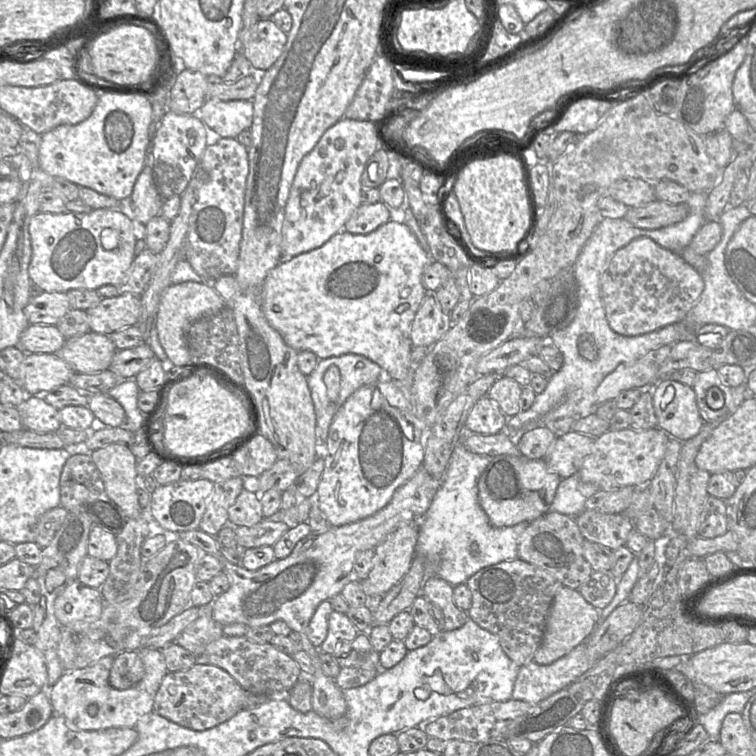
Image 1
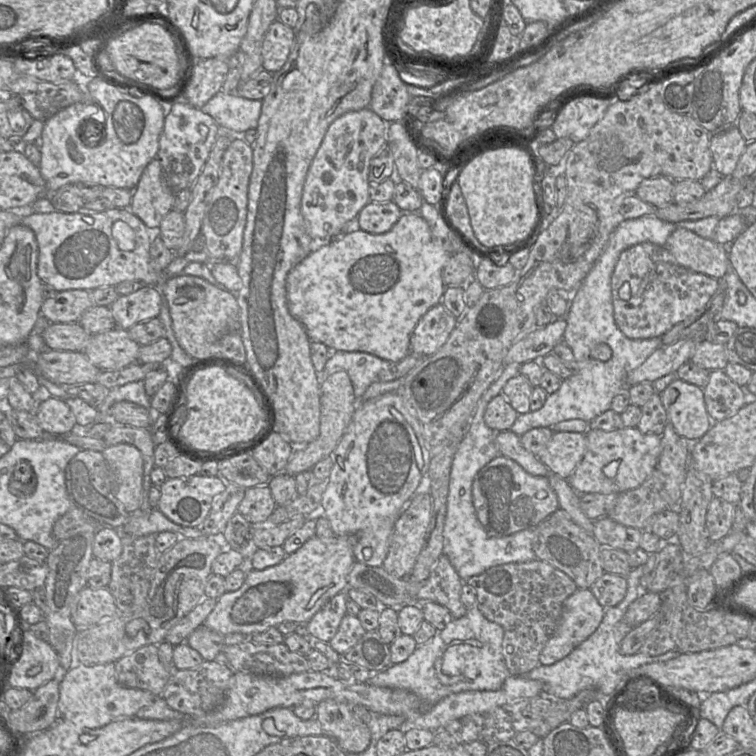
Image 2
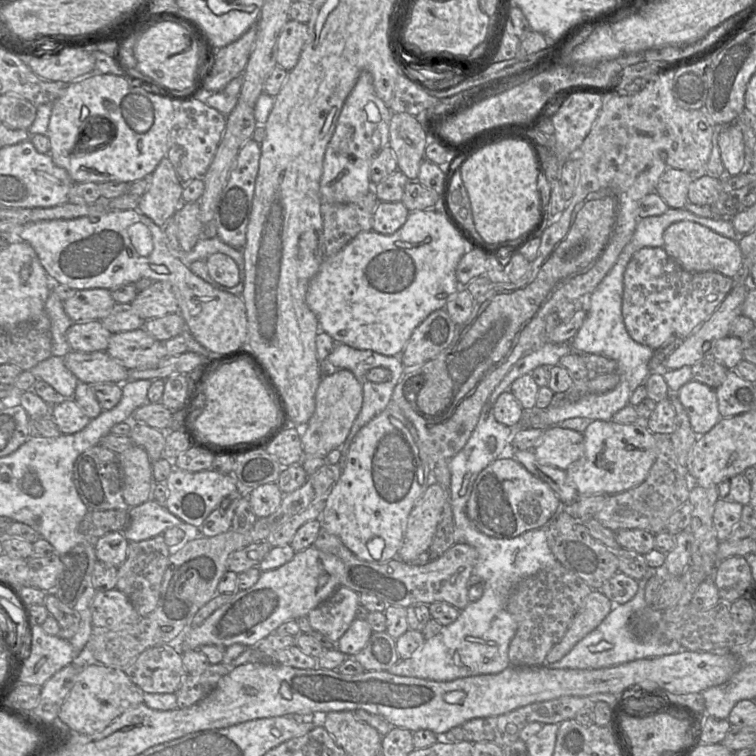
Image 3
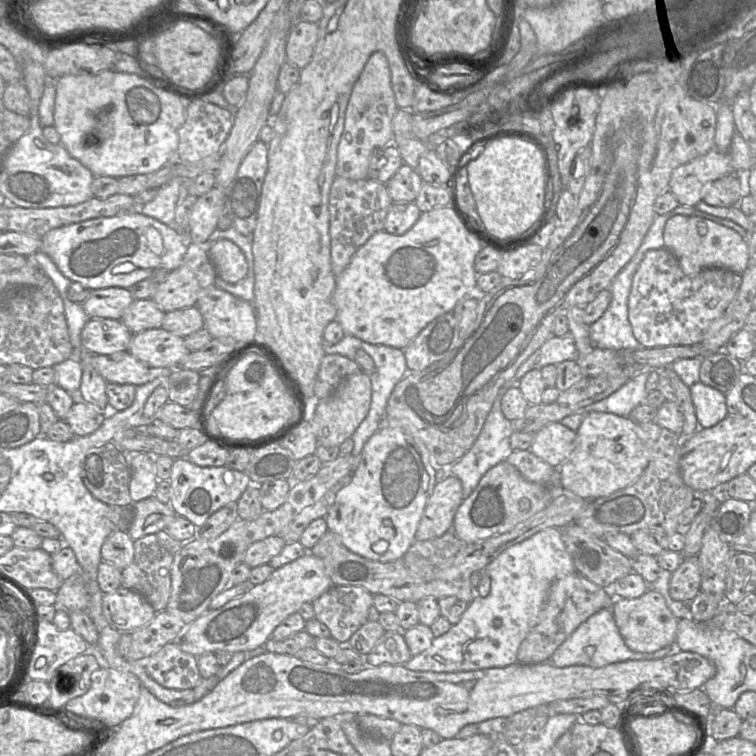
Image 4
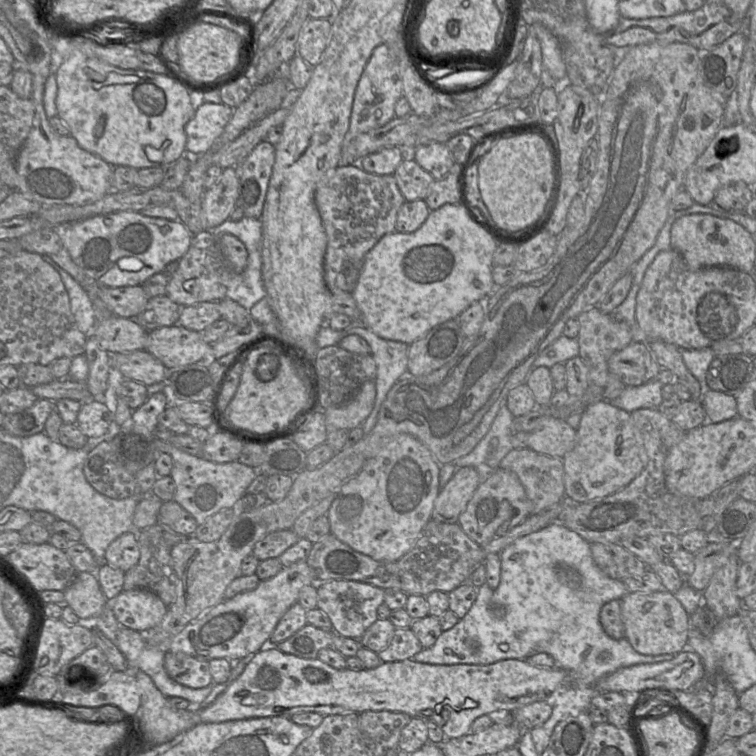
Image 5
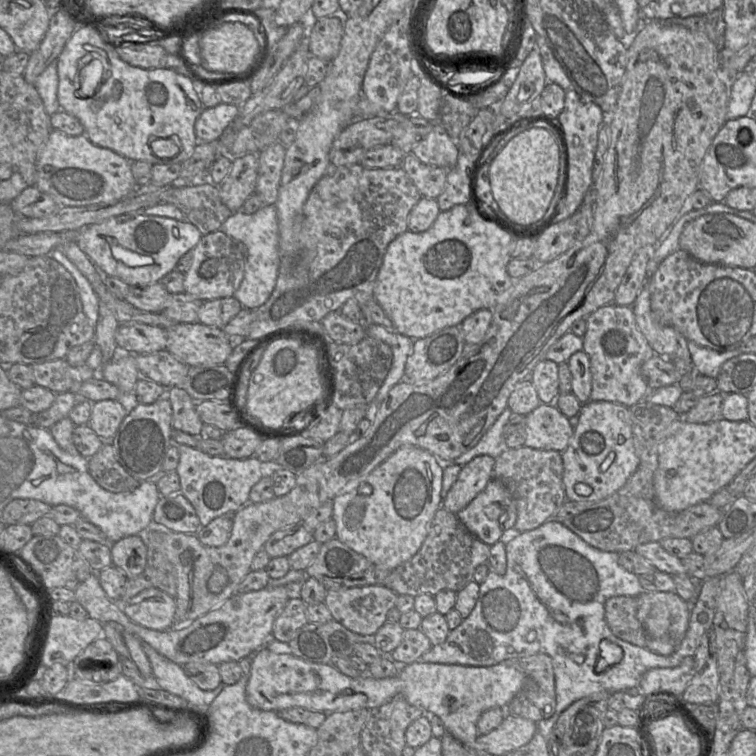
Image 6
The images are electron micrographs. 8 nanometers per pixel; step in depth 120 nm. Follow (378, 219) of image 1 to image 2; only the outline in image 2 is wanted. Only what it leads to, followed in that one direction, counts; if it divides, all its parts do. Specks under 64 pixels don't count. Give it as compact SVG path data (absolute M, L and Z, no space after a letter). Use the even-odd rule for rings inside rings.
M369 202L358 214L352 228L371 234L383 234L391 230L402 216L401 209L393 202Z

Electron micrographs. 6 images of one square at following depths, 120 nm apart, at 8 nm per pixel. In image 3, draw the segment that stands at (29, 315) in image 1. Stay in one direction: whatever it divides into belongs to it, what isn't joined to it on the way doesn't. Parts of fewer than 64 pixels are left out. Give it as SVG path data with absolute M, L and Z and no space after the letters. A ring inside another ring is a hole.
M92 288L77 290L63 307L73 322L101 320L105 318L116 304L109 289Z

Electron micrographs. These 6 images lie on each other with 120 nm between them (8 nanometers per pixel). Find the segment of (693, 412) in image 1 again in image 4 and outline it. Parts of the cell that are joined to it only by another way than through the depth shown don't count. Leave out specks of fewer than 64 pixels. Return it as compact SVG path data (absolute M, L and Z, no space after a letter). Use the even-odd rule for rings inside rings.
M701 381L689 389L699 428L710 428L728 415L724 393Z

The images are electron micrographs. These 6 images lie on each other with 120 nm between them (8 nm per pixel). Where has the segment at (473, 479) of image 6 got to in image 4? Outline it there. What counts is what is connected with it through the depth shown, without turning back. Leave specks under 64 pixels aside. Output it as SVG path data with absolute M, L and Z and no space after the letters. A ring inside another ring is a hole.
M449 475L437 482L418 525L415 540L438 538L452 530L455 514L463 500L462 484L456 476Z

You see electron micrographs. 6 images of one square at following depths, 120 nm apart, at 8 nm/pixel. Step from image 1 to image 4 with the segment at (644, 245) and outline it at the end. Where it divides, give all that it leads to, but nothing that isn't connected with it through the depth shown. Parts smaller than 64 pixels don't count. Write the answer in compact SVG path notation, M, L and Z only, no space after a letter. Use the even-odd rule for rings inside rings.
M668 249L649 250L634 274L628 300L635 338L646 348L700 344L709 325L736 296L741 282L741 274L720 268L707 268L689 277Z

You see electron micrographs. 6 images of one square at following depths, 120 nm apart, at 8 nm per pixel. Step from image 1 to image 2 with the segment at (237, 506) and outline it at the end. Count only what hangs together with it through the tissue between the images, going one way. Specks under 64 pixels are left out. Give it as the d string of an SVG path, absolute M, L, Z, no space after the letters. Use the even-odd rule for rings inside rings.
M258 485L246 488L245 495L237 508L237 512L248 522L258 523L267 520L275 508L276 503L269 486Z

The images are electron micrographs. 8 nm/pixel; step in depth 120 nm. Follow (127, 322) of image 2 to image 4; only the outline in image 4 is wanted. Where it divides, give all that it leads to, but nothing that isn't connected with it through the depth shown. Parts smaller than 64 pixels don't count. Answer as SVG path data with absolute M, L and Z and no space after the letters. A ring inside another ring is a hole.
M190 243L182 264L157 285L151 299L162 311L195 306L202 290L214 285L218 277L211 261L211 244Z

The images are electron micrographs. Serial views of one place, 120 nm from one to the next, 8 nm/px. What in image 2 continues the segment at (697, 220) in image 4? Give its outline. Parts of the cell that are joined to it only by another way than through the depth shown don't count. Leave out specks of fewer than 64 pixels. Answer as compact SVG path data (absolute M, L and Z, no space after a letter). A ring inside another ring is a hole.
M678 228L669 235L664 248L681 267L721 280L729 267L728 246Z

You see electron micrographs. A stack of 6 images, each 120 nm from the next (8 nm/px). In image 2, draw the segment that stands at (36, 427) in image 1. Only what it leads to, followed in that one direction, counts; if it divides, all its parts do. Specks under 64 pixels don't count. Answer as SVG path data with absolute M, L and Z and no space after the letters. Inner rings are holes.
M53 396L39 402L34 414L46 434L65 435L77 425L66 401Z

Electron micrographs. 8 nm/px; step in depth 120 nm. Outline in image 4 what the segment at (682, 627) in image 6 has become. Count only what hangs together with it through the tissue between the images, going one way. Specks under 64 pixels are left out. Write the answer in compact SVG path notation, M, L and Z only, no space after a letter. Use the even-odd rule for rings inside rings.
M648 589L635 599L615 598L612 612L625 644L634 652L653 653L676 641L678 618L672 614L664 597L654 589Z

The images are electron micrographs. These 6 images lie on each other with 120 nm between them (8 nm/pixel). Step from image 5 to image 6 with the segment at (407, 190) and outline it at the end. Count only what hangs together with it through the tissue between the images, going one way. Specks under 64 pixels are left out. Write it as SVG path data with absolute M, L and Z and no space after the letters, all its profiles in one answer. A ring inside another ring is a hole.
M412 153L405 155L401 167L422 197L437 199L444 192L448 169L424 164Z

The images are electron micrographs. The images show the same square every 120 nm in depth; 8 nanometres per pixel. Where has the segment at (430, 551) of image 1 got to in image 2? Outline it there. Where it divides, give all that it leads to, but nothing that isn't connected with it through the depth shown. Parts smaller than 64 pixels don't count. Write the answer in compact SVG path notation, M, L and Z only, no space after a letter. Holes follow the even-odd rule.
M519 363L506 365L497 380L482 395L452 462L443 530L443 555L448 557L464 582L495 566L525 563L537 559L532 547L534 528L524 529L506 537L492 537L479 522L472 499L475 476L487 463L500 455L495 445L496 433L500 431L494 431L486 425L484 421L486 407L502 392L508 380L520 374L521 365Z

